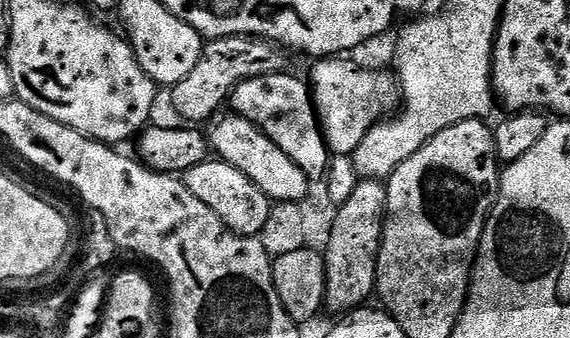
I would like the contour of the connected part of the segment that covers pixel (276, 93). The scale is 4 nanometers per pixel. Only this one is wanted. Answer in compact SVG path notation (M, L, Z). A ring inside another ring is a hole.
M280 74L277 76L258 76L249 78L236 86L231 93L229 101L234 115L244 116L249 122L253 122L262 130L265 135L309 178L323 176L327 172L327 167L333 163L333 157L330 149L327 148L327 142L323 137L323 130L319 127L319 117L315 113L315 101L311 98L311 89L306 79L298 80L292 74Z

